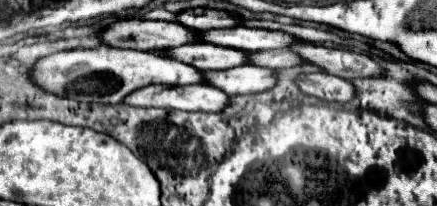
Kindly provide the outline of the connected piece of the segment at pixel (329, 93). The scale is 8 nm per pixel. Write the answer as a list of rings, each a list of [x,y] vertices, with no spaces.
[[[326,72],[316,74],[300,74],[296,80],[300,92],[308,96],[316,96],[326,102],[346,102],[354,96],[354,86],[338,76],[330,76]]]

